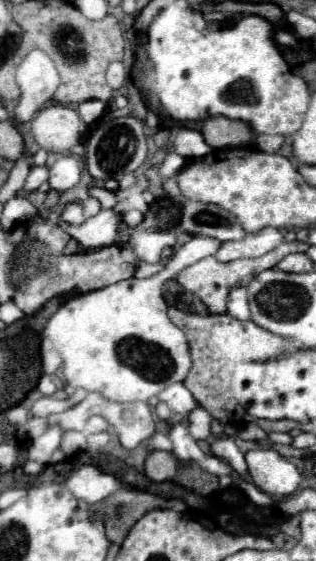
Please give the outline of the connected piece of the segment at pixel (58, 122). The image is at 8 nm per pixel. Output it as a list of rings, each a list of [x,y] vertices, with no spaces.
[[[49,105],[33,117],[33,137],[45,149],[53,153],[65,153],[79,143],[87,123],[67,105]]]

